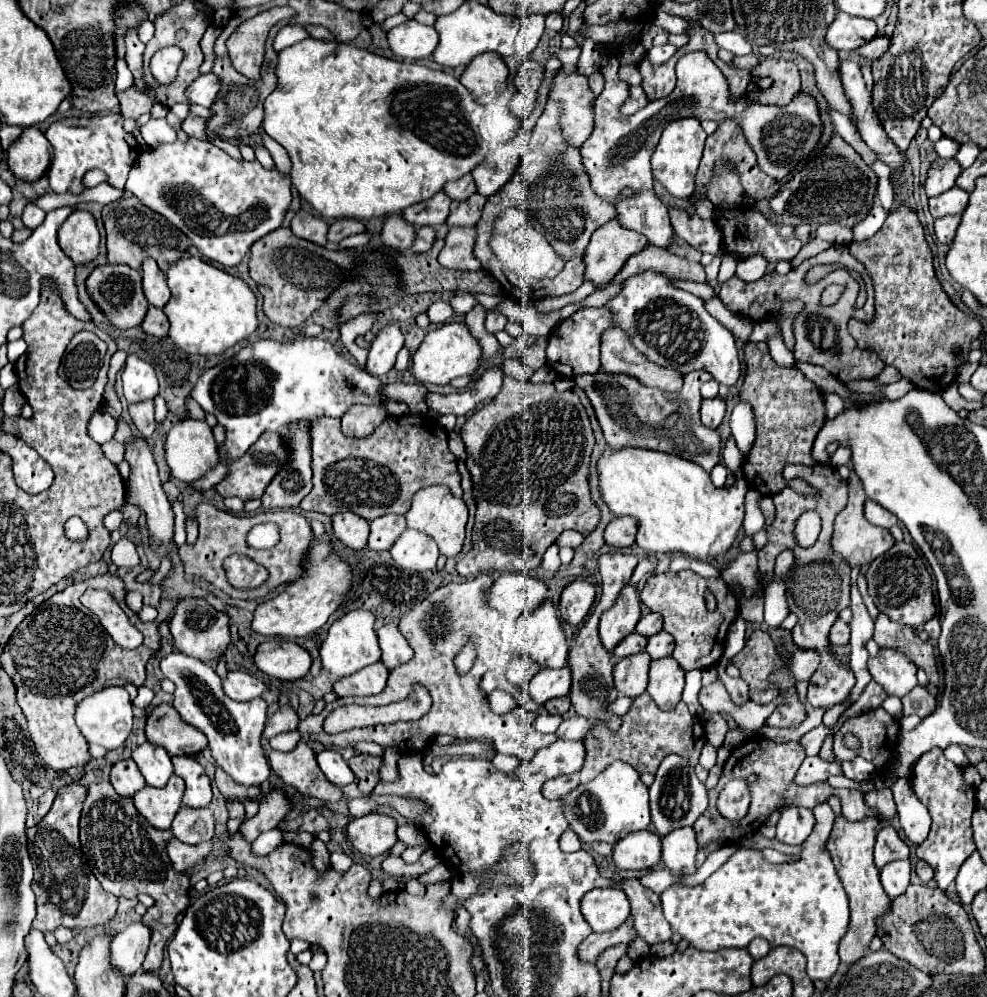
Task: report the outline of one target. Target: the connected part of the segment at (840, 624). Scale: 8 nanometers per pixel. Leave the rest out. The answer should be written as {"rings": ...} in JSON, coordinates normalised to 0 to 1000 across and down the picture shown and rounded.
{"rings":[[[847,622],[847,626],[841,632],[841,646],[845,650],[853,650],[861,644],[861,626],[857,626],[855,622]]]}

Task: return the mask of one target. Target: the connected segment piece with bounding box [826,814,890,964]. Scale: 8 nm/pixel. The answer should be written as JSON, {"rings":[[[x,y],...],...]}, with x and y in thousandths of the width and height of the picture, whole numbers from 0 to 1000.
{"rings":[[[849,816],[837,847],[861,903],[861,929],[851,947],[851,963],[855,967],[863,967],[879,955],[879,947],[888,939],[888,921],[902,913],[902,901],[898,899],[892,887],[892,881],[890,881],[892,873],[888,871],[886,859],[883,859],[886,845],[888,845],[888,830],[890,830],[890,820],[877,818],[869,824],[861,824]]]}

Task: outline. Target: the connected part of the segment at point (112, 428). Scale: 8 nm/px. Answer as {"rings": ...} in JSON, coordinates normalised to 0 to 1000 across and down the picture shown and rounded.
{"rings":[[[101,409],[99,413],[95,413],[89,425],[89,437],[95,443],[105,445],[105,443],[113,441],[116,433],[118,433],[118,419],[105,411],[105,409]]]}

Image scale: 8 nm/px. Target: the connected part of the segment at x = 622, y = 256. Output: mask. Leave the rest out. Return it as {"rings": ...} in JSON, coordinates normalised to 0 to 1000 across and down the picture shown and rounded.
{"rings":[[[618,221],[598,239],[598,245],[592,253],[592,281],[600,283],[606,291],[614,289],[630,271],[634,261],[640,255],[646,255],[655,245],[655,237],[626,227],[626,221]]]}

